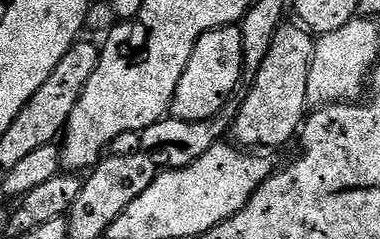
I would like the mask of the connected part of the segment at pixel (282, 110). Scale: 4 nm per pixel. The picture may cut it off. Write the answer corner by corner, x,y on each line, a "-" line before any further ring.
290,22
280,27
269,46
269,52
250,84
247,97
233,125
233,140
247,150
271,150
296,139
309,112
307,87
311,59
315,53
312,33

